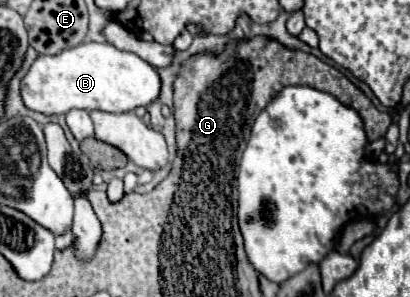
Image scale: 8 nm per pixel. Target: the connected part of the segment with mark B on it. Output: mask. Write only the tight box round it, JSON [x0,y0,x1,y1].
[21,43,159,115]

